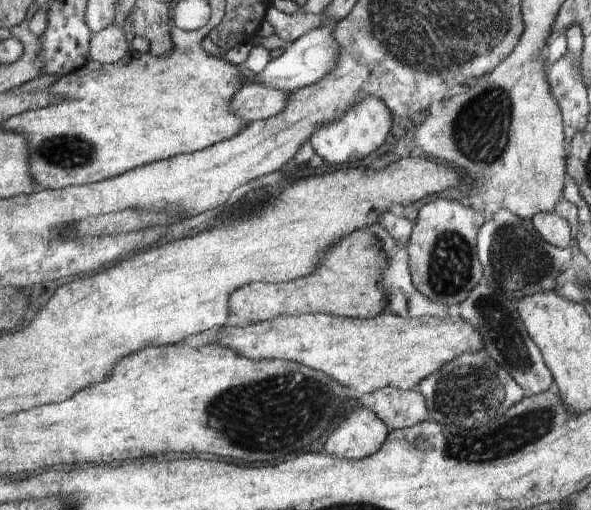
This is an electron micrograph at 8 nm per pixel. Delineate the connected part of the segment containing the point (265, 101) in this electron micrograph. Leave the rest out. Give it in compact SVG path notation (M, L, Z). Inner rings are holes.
M249 83L235 92L229 108L243 122L267 120L281 114L289 94L291 91L283 92L271 86L267 88L263 84Z

